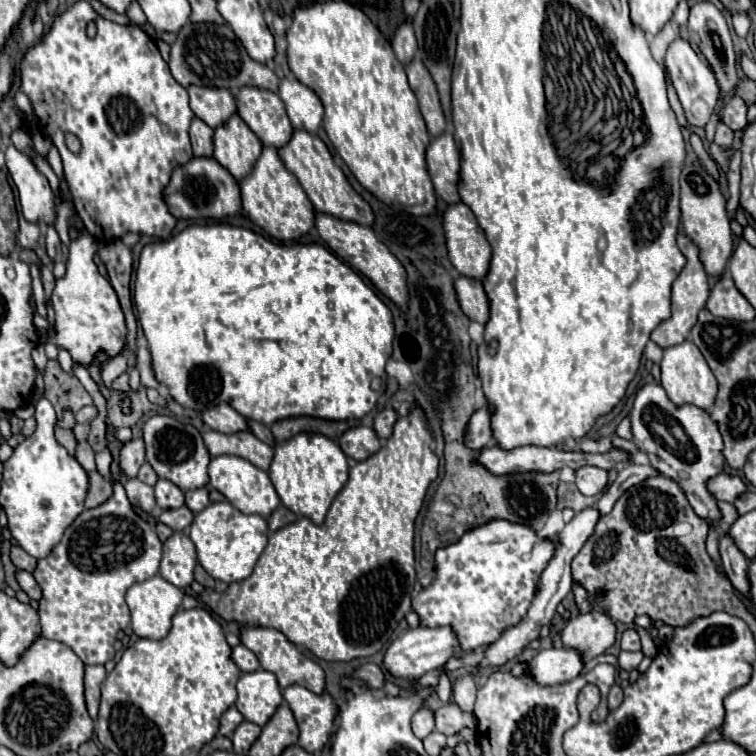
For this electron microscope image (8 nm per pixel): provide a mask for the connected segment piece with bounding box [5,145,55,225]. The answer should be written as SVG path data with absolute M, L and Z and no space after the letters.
M13 145L5 147L7 169L17 185L23 217L31 223L55 223L55 193L47 183L47 177L37 171L33 161L17 151Z

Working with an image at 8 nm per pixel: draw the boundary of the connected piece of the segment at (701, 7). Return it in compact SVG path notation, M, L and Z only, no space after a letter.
M699 1L691 7L691 13L689 13L689 37L691 41L699 47L699 51L705 55L709 67L713 69L715 73L715 81L719 85L719 103L715 107L715 115L711 115L709 123L705 125L705 131L707 131L707 139L713 141L713 133L715 133L715 127L719 123L719 111L721 111L721 105L725 101L727 95L731 95L731 91L737 87L739 83L739 67L737 67L737 55L733 51L733 43L731 43L731 33L729 33L729 27L727 27L727 21L723 17L723 13L709 1Z

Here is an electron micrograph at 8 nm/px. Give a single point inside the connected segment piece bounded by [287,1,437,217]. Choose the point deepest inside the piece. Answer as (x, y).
(371, 115)

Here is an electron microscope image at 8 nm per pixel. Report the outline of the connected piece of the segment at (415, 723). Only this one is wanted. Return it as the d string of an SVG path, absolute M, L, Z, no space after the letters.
M421 707L421 709L413 715L413 719L411 719L411 729L413 729L413 733L415 733L419 739L427 737L427 735L435 729L433 711L431 711L429 707Z

